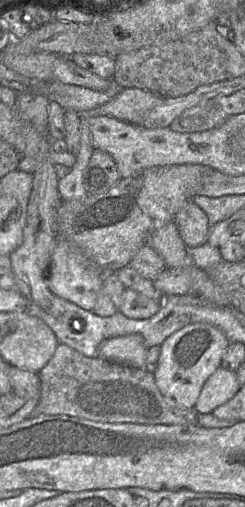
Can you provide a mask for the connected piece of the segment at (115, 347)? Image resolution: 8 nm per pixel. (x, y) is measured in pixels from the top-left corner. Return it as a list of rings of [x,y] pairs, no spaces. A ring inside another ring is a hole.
[[[140,334],[114,337],[99,345],[99,358],[145,369],[148,348]]]

